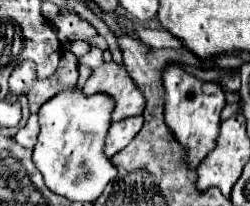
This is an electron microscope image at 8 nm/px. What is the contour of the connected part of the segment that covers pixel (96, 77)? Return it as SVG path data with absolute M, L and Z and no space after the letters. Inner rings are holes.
M103 62L93 70L89 80L83 86L83 94L109 94L115 100L111 122L125 120L129 116L139 116L145 108L145 98L129 78L125 66L117 66L115 62Z

